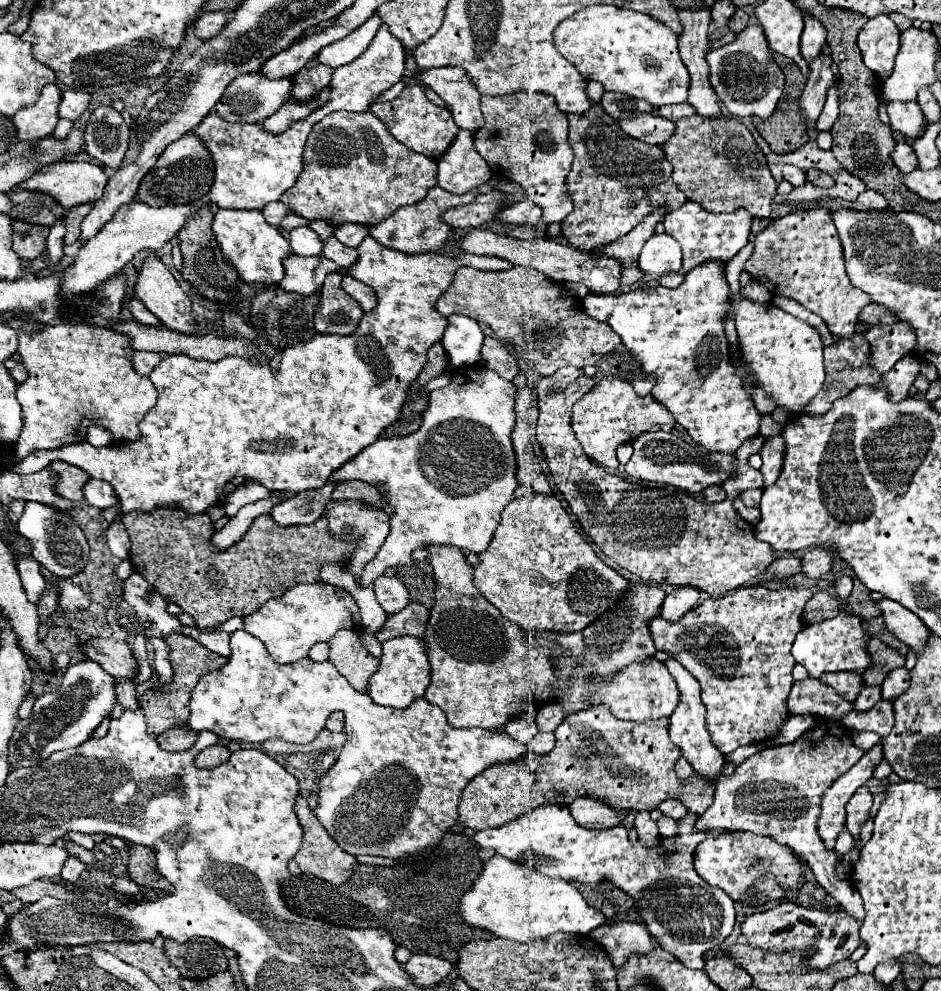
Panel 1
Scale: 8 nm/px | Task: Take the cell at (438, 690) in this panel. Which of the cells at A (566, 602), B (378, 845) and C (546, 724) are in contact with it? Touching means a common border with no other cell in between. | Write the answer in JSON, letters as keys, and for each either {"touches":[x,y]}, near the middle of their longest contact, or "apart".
{"A":{"touches":[493,604]},"B":{"touches":[449,723]},"C":{"touches":[547,704]}}

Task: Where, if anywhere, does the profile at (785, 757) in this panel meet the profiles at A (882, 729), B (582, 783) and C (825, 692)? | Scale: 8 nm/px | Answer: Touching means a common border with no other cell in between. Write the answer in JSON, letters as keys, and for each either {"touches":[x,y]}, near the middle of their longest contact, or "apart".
{"A":{"touches":[845,727]},"B":{"touches":[711,802]},"C":{"touches":[828,717]}}

